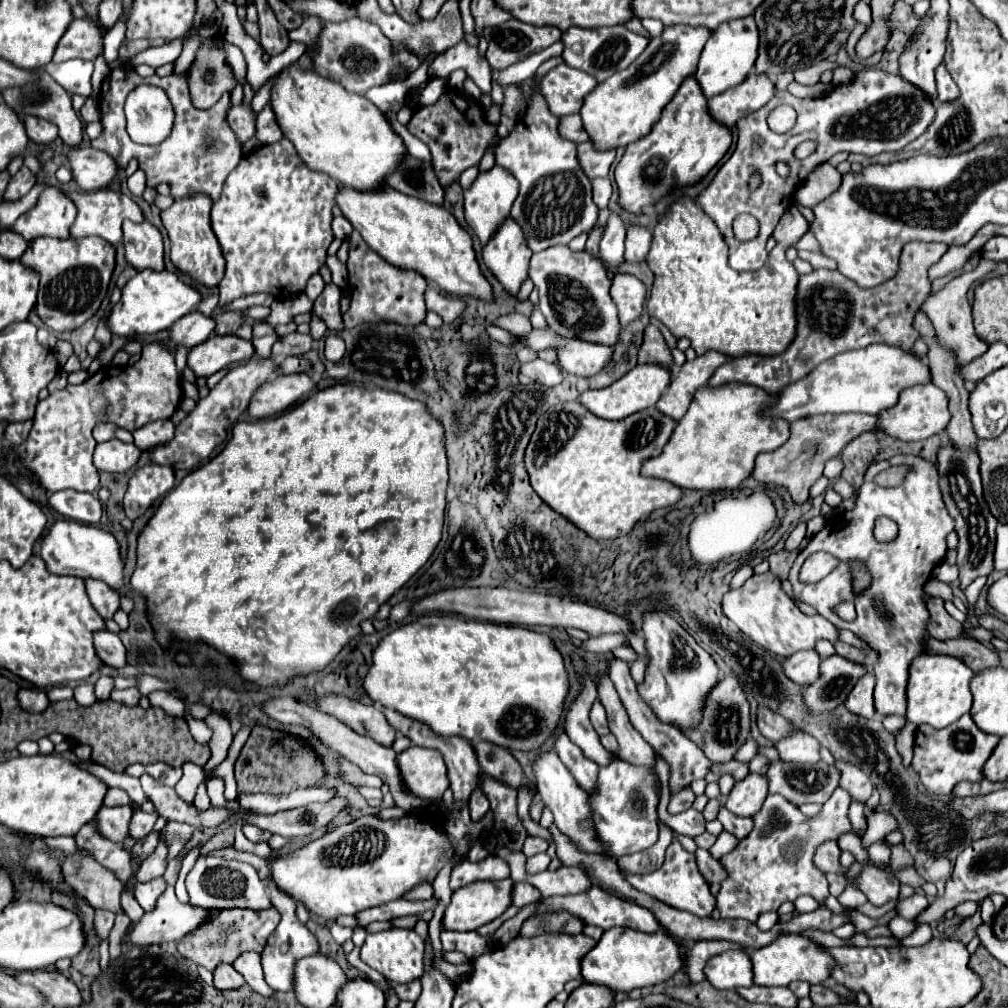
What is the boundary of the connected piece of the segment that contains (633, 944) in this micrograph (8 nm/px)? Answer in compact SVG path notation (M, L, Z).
M610 928L602 934L596 948L582 960L582 978L588 984L608 986L612 992L630 992L634 988L666 982L682 966L678 944L662 932L646 934L632 928Z

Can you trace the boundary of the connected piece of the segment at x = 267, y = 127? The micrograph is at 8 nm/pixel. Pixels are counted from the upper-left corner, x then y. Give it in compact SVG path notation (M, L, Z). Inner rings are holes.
M264 106L264 110L258 114L258 120L256 120L256 138L262 142L262 144L274 144L282 138L282 130L278 128L278 122L276 122L276 116L268 106Z

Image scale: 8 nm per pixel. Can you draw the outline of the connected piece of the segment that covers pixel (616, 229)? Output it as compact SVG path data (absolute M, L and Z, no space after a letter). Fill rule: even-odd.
M612 214L608 218L604 236L600 240L600 260L610 270L616 270L618 266L624 264L624 236L626 236L626 228L622 226L620 218Z

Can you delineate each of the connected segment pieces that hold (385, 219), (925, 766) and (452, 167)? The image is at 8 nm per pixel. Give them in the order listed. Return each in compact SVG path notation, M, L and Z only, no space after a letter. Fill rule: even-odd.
M384 186L378 192L340 188L336 204L350 224L362 234L366 244L390 264L420 272L426 280L432 280L442 292L450 296L474 296L484 302L494 300L492 286L476 262L470 234L446 208L406 196L390 186Z
M964 714L960 720L942 730L936 730L928 724L920 724L914 740L912 768L930 794L950 796L958 782L982 780L982 766L998 744L998 740L998 736L988 736L986 732L980 732L970 714Z
M446 86L446 90L442 92L442 96L438 98L436 104L416 108L410 122L406 124L406 128L430 148L434 172L444 188L450 186L452 182L456 182L466 168L476 166L482 160L484 152L488 150L488 146L494 140L496 130L498 130L496 124L492 124L492 122L488 122L488 118L484 118L484 110L474 98L462 94L462 90L454 90L450 86Z

